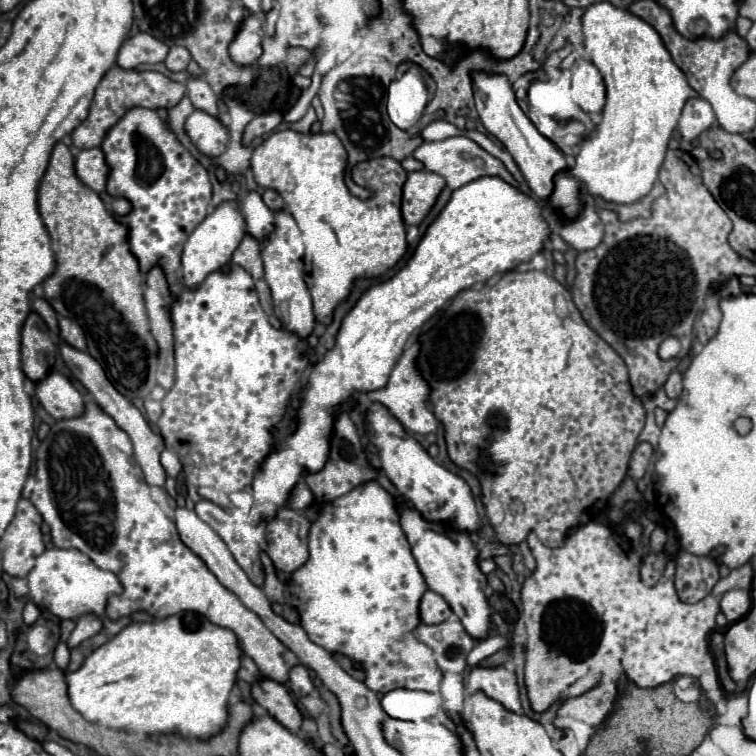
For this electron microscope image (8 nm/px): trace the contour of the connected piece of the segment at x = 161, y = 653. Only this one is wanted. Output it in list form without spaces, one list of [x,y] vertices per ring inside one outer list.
[[[177,613],[159,621],[149,621],[149,623],[131,623],[127,625],[121,633],[117,633],[113,639],[109,639],[105,645],[101,645],[99,649],[95,649],[77,671],[67,671],[65,669],[65,681],[67,681],[67,693],[69,693],[69,701],[73,705],[75,711],[81,713],[81,717],[89,723],[97,723],[103,727],[111,727],[111,729],[121,729],[127,733],[145,733],[145,735],[169,735],[169,733],[177,733],[183,739],[201,739],[207,741],[213,735],[221,733],[227,719],[229,719],[229,693],[237,681],[237,671],[241,667],[241,647],[237,641],[237,635],[231,629],[219,627],[215,623],[211,623],[207,617],[199,615],[199,613]]]

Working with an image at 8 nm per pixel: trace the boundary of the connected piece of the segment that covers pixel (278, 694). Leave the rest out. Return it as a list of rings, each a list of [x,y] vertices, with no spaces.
[[[261,679],[251,685],[253,699],[267,709],[267,713],[279,721],[283,727],[287,727],[291,733],[297,733],[303,723],[303,715],[297,709],[289,689],[277,681],[271,679]]]

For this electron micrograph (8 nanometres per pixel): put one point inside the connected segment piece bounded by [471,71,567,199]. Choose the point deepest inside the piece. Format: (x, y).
(537, 157)

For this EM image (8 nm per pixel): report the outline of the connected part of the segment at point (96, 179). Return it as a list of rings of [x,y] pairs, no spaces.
[[[99,147],[83,149],[75,157],[75,173],[77,177],[91,187],[93,191],[105,191],[105,157]]]

